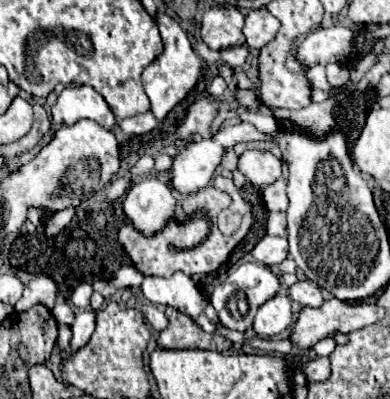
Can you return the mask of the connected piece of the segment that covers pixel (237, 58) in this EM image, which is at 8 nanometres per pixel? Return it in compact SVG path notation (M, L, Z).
M230 47L230 49L224 49L224 51L222 51L222 59L224 59L224 63L228 63L228 65L234 67L234 69L242 67L248 55L250 55L248 47Z

